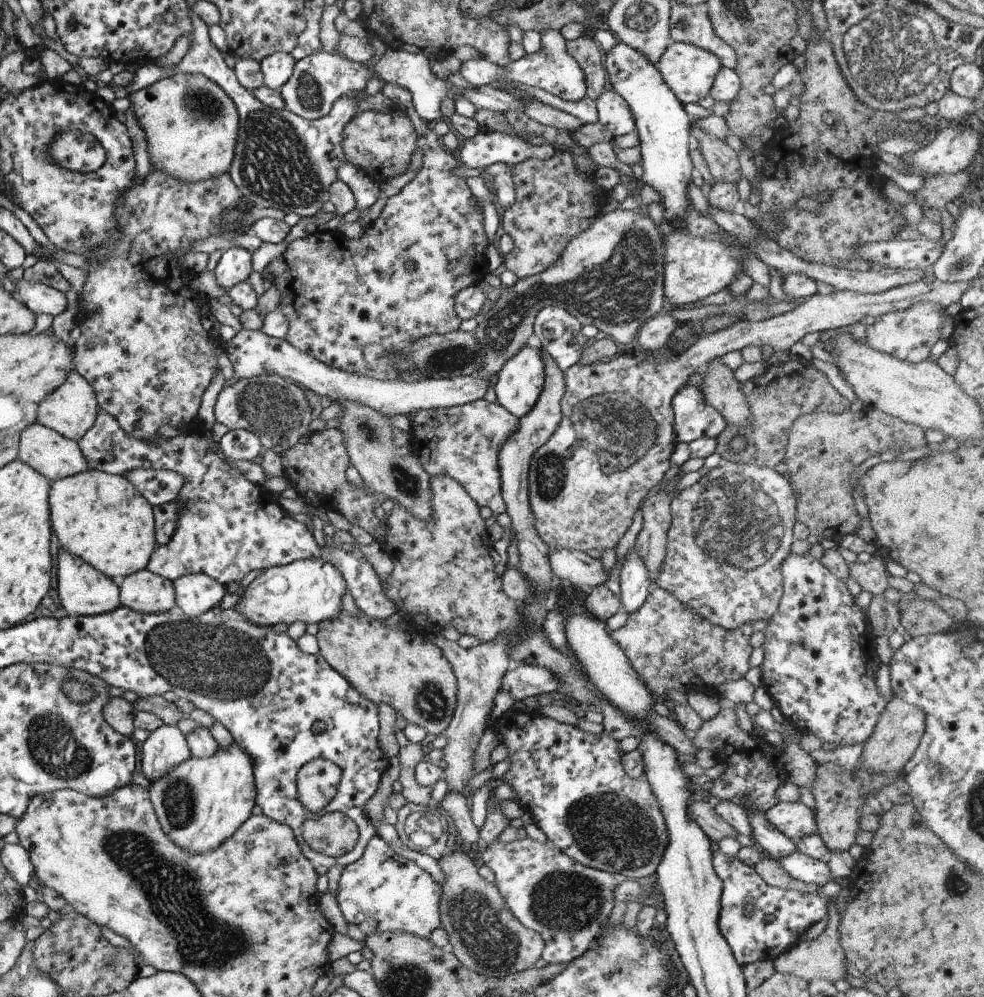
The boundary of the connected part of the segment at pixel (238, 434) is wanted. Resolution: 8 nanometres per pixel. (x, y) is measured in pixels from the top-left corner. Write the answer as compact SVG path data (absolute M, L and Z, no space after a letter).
M241 429L228 430L218 442L220 452L230 460L253 460L262 450L260 440Z

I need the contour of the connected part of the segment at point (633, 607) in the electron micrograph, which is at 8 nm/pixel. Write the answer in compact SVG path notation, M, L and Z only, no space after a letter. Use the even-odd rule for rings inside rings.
M632 548L627 554L628 558L619 570L619 600L621 611L631 616L643 604L652 585L636 549Z

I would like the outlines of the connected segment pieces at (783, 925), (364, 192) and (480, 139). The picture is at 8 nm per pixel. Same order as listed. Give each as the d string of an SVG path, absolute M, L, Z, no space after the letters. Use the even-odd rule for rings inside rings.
M713 852L711 864L722 882L717 917L718 931L730 946L735 962L742 967L753 961L774 960L797 944L813 923L827 914L828 904L837 900L841 886L833 879L816 892L802 893L765 884L753 867L746 866L736 856ZM745 906L751 906L747 912Z
M347 162L338 166L336 178L349 187L355 199L353 210L342 215L342 219L346 223L357 222L359 216L377 200L380 191L378 183Z
M479 129L473 137L461 139L457 152L460 165L481 168L494 162L504 162L512 168L526 158L548 156L550 151L541 145L530 145L512 134Z

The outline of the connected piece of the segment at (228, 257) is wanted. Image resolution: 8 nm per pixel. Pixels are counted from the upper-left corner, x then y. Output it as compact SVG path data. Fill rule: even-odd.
M239 246L222 251L213 270L216 283L227 292L232 286L247 281L251 272L250 258L251 254Z

